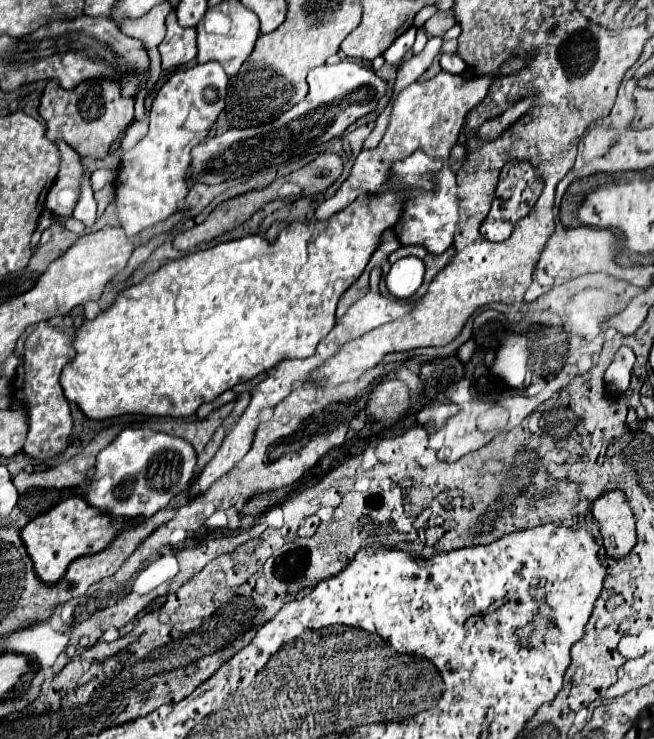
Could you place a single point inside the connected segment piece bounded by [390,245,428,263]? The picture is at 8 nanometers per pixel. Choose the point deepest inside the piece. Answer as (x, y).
(418, 251)

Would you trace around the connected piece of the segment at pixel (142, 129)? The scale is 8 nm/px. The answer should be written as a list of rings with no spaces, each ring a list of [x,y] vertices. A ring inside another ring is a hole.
[[[135,121],[134,124],[126,131],[125,138],[121,141],[121,157],[130,150],[136,143],[148,132],[148,121]]]

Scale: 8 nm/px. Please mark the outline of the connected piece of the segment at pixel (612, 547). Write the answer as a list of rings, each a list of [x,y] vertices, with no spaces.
[[[618,489],[606,491],[594,501],[592,513],[600,523],[606,553],[614,559],[628,555],[630,549],[636,545],[636,521],[626,493]]]

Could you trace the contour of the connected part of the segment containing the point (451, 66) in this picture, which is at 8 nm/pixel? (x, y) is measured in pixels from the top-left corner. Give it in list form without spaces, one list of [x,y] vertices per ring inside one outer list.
[[[444,53],[440,57],[440,65],[442,65],[442,71],[448,71],[448,73],[462,73],[466,69],[466,63],[458,53]]]

